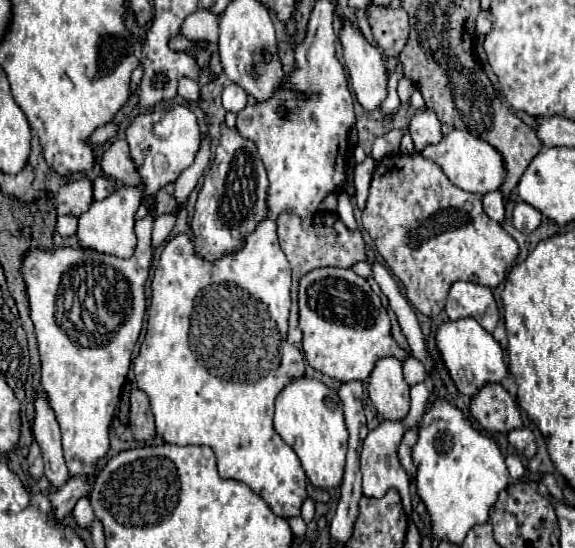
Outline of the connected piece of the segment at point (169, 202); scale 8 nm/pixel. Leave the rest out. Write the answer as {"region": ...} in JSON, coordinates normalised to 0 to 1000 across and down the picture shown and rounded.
{"region":[[[294,334],[290,341],[283,341],[277,352],[273,352],[273,378],[266,385],[266,392],[283,392],[283,389],[301,389],[301,392],[311,392],[311,374],[301,359],[301,349],[304,349],[304,338]]]}

